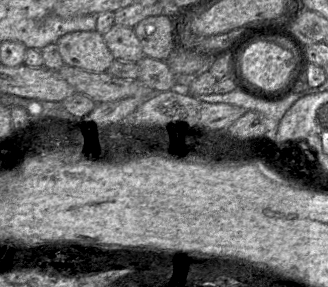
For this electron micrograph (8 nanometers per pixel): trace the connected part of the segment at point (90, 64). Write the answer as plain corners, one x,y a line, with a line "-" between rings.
75,31
61,36
57,45
65,65
90,72
108,70
114,56
102,34
95,31

